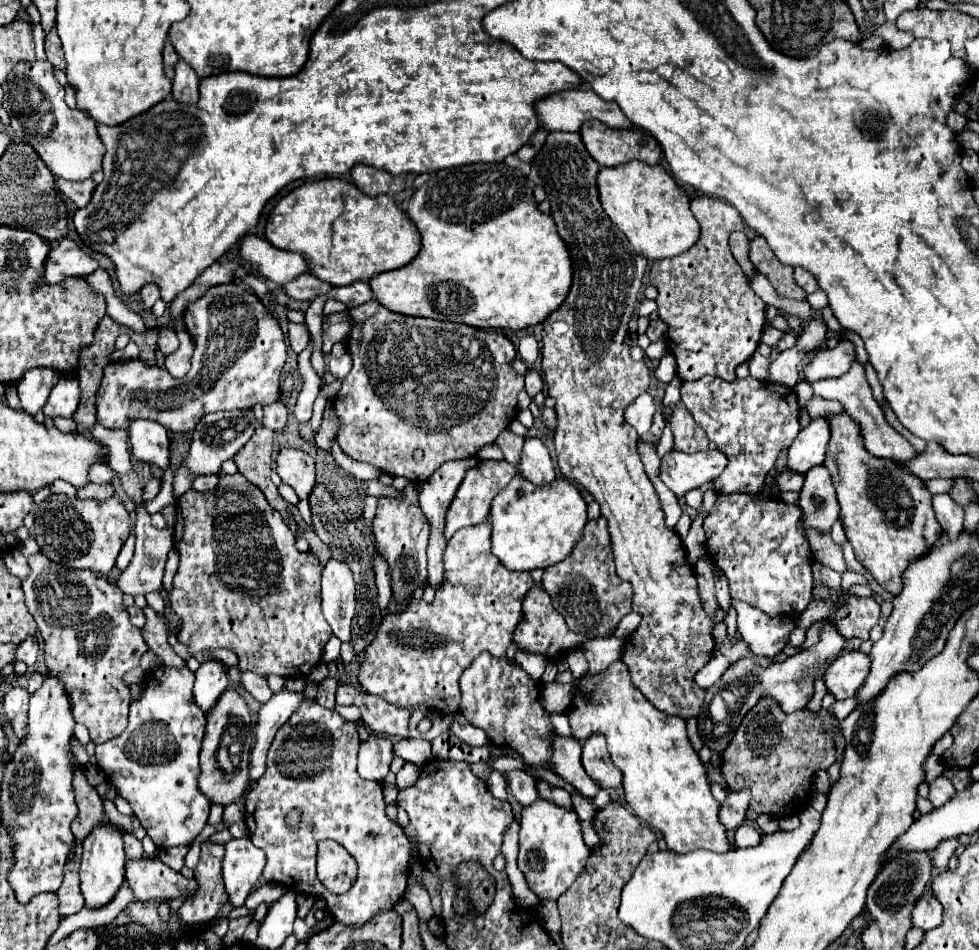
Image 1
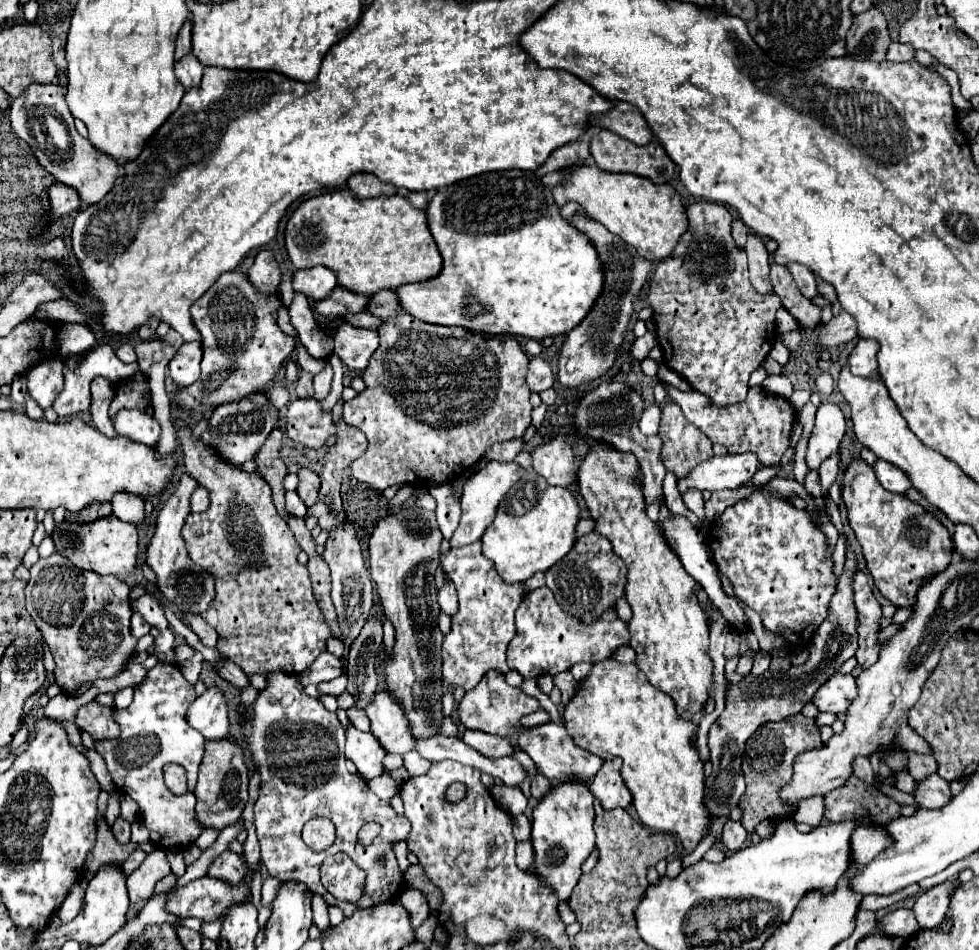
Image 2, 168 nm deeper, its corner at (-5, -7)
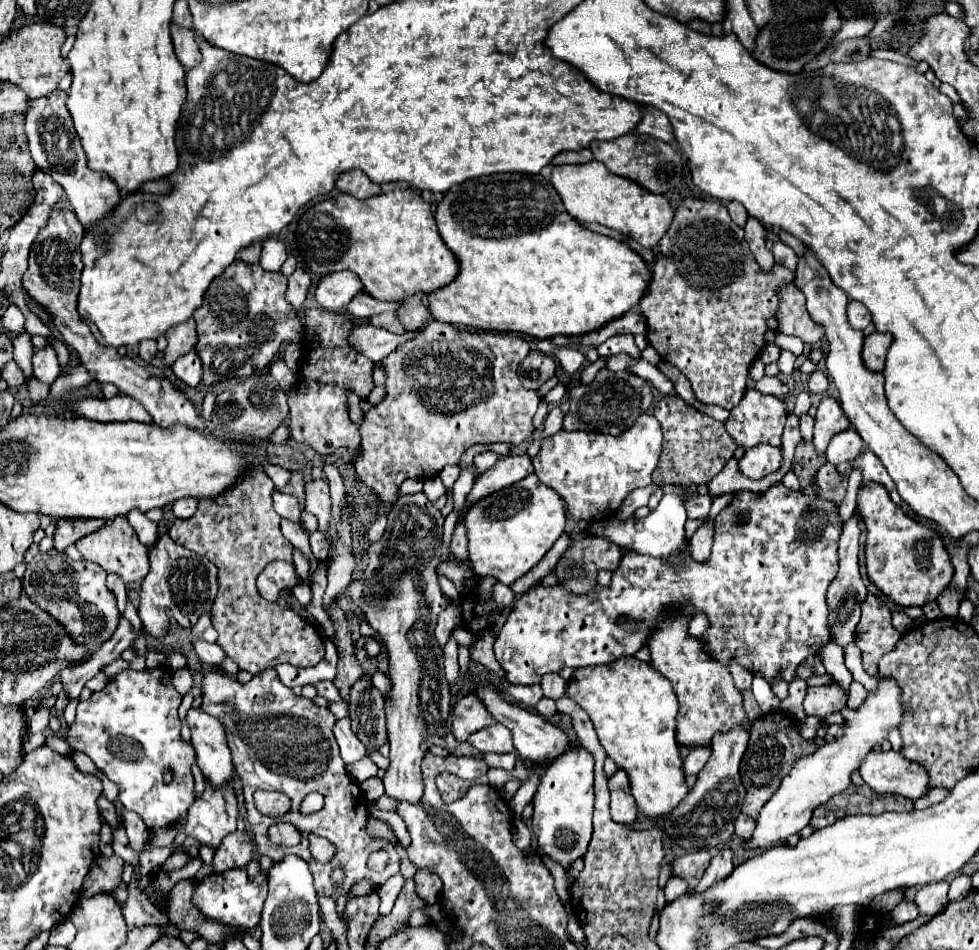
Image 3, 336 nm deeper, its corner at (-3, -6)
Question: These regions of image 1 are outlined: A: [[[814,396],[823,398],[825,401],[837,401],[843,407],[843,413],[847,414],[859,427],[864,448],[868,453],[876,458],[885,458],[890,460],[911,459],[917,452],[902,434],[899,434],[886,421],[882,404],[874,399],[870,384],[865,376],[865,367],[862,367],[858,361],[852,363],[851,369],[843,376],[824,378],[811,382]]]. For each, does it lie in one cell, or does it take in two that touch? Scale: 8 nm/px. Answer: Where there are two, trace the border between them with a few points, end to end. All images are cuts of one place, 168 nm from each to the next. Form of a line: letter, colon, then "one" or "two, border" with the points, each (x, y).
A: one

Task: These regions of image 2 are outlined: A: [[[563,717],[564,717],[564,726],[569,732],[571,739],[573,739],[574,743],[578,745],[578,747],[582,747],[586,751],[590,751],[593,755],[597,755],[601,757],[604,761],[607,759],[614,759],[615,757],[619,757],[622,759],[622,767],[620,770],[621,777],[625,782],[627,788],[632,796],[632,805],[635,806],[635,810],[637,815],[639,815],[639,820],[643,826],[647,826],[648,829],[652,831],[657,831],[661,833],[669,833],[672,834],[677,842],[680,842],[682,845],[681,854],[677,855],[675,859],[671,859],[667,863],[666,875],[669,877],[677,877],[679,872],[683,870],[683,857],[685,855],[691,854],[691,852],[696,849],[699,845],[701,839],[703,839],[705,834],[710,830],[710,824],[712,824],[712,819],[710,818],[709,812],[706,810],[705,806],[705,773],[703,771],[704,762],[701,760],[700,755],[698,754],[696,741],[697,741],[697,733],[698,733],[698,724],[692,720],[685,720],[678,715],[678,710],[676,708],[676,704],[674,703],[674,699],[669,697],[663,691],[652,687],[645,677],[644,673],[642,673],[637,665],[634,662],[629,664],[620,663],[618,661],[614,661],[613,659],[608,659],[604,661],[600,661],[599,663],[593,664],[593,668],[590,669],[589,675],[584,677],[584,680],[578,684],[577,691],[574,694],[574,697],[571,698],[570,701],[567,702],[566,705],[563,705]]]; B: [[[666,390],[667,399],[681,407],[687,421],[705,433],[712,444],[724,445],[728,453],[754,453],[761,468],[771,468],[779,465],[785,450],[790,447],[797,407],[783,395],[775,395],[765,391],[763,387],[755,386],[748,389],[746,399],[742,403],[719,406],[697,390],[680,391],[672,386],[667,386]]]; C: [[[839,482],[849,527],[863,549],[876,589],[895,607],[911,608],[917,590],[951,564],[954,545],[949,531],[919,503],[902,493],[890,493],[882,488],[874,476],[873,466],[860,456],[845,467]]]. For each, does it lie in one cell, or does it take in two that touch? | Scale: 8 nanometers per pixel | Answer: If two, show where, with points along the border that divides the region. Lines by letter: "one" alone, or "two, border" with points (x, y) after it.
A: one
B: one
C: one

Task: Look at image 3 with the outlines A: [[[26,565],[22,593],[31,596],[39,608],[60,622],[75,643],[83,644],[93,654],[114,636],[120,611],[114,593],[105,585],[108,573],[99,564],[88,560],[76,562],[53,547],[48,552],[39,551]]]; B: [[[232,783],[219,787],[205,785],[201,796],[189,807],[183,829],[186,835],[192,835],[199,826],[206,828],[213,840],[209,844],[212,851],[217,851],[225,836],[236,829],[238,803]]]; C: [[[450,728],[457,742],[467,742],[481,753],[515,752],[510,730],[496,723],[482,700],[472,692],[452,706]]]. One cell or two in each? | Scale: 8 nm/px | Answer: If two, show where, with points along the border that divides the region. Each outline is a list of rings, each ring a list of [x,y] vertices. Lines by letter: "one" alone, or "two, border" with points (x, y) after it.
A: one
B: one
C: two, border (496, 723), (478, 729), (467, 741)

